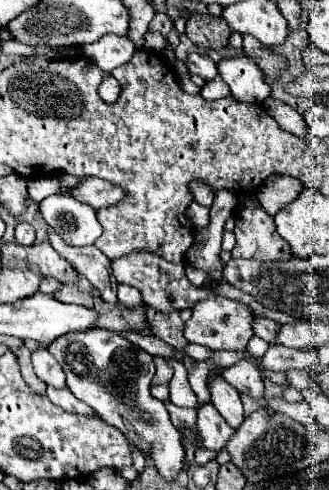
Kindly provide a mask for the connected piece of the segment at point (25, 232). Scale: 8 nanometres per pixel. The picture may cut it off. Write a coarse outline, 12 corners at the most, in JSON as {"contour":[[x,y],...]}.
{"contour":[[18,223],[16,243],[32,245],[36,239],[34,227]]}

